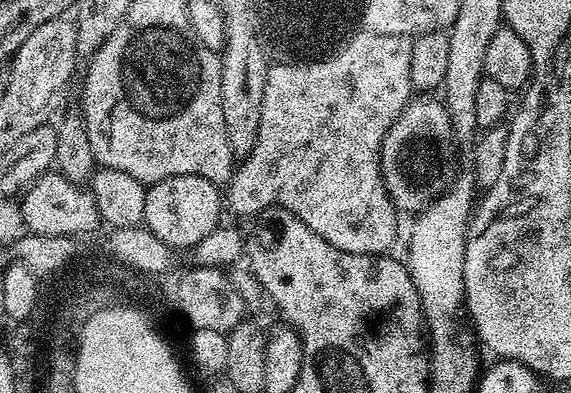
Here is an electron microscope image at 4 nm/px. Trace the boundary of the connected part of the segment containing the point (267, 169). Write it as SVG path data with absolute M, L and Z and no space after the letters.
M371 33L345 40L341 47L322 71L297 67L293 61L275 62L267 70L256 145L235 166L224 203L236 214L251 217L269 207L283 207L336 249L353 255L381 255L393 245L400 218L384 185L382 142L396 117L412 102L412 42L405 35Z

